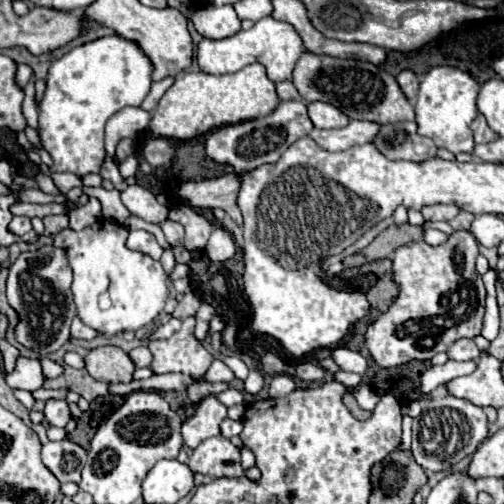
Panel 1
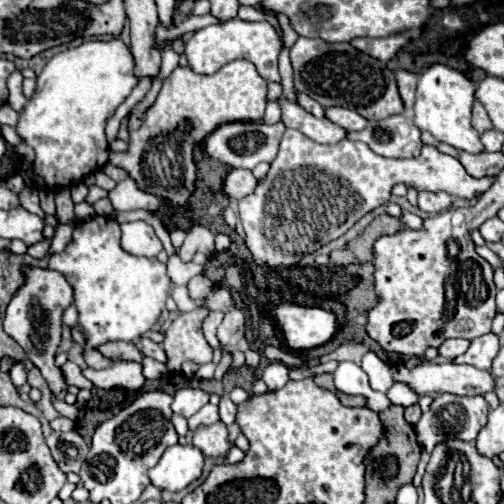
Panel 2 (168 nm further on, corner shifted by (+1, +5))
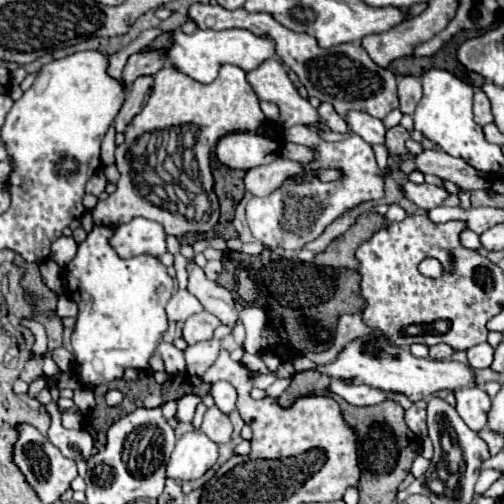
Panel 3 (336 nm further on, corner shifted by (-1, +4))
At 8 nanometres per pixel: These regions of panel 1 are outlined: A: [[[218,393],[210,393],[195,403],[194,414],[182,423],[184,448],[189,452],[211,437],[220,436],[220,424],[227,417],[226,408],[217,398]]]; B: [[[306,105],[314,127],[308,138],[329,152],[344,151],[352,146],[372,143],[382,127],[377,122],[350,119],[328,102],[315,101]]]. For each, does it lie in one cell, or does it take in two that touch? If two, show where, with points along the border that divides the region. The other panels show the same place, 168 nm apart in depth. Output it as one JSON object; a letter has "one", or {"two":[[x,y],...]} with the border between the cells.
{"A":"one","B":{"two":[[350,119],[345,125],[340,127],[314,128]]}}

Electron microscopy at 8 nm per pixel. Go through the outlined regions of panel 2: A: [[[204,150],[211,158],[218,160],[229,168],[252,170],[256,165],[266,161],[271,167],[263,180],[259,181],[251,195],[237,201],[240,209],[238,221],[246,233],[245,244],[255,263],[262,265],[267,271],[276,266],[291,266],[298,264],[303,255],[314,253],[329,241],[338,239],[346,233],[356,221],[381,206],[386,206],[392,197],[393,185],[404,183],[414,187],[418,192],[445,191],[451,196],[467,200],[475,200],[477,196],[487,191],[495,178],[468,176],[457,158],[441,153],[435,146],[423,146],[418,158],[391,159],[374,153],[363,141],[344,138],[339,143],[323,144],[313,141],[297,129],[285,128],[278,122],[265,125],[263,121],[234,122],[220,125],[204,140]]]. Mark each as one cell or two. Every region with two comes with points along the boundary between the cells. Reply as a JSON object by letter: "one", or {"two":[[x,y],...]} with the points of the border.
{"A":{"two":[[285,128],[279,143],[278,152],[271,162]]}}

